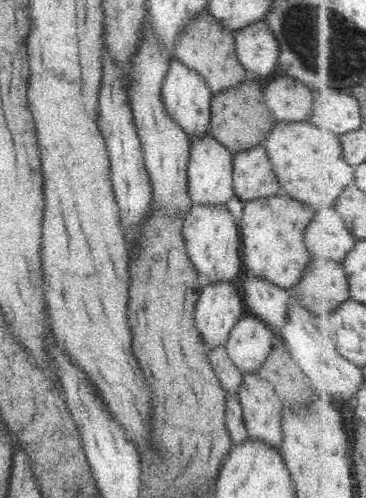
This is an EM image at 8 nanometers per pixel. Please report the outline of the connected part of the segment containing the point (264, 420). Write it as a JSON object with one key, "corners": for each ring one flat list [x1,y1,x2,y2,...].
{"corners":[[248,370,241,371,242,384,236,390,248,439,279,449,282,442,283,404,272,386]]}

